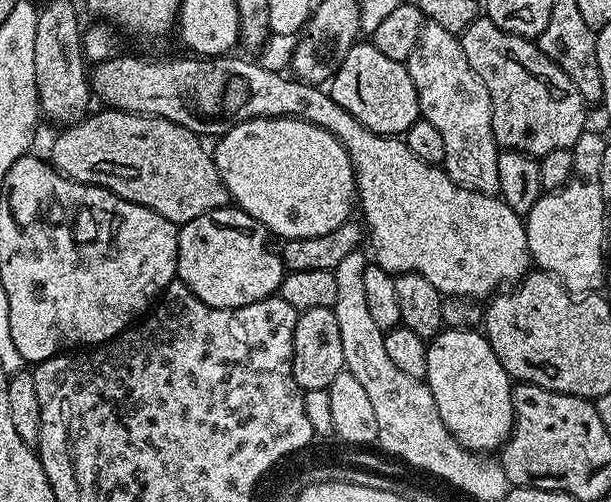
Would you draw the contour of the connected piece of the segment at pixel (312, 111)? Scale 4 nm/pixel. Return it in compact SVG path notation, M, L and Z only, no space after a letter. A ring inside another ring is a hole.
M115 54L109 60L97 61L89 69L88 79L90 81L90 91L97 99L99 96L106 103L103 105L107 109L120 112L134 112L137 116L159 116L168 122L176 122L180 126L192 130L199 138L207 138L206 136L211 136L211 138L217 137L234 124L239 124L245 120L255 120L260 116L295 116L298 120L307 120L324 130L328 130L344 146L344 150L354 167L354 181L358 187L356 200L360 205L360 212L362 208L363 214L366 215L364 224L368 229L368 244L370 240L371 246L374 247L374 256L372 252L373 263L378 264L384 271L391 274L397 274L399 272L415 272L416 274L420 274L424 278L428 278L428 282L432 282L432 286L436 286L436 290L441 292L443 296L490 298L503 286L513 285L515 282L521 280L527 272L531 271L532 261L530 251L526 248L528 246L528 238L526 237L526 225L523 217L516 215L512 210L512 206L504 203L501 196L488 192L477 192L472 188L464 188L447 174L445 167L424 162L424 158L416 158L416 154L412 154L412 150L408 150L405 139L376 134L372 130L368 130L368 126L364 126L359 120L352 118L352 114L348 114L348 110L344 110L344 106L340 106L340 102L333 100L325 87L317 84L305 84L304 81L295 78L293 75L283 74L281 71L274 71L272 69L265 69L264 66L259 62L255 62L253 59L252 61L241 60L240 57L234 55L223 54L221 56L207 56L205 58L190 58L194 60L145 60L142 56L121 56L121 54Z

